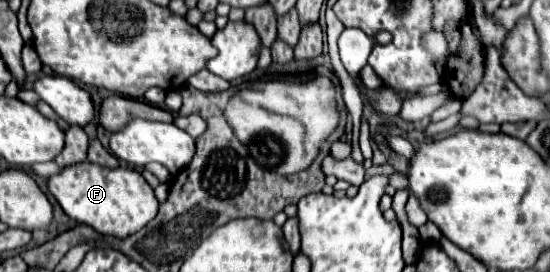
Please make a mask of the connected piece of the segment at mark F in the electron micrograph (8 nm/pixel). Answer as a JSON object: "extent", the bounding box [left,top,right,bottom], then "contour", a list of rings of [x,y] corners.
{"extent":[46,162,160,238],"contour":[[[80,162],[60,168],[60,172],[48,176],[46,182],[52,196],[72,220],[88,224],[102,234],[112,234],[120,238],[126,238],[128,234],[144,228],[156,216],[160,204],[142,174],[128,166],[104,168],[92,162]]]}

